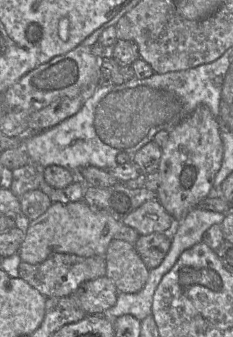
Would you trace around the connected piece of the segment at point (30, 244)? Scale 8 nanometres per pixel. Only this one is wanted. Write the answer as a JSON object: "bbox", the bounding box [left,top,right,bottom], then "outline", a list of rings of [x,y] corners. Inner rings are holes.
{"bbox":[18,200,123,264],"outline":[[[84,200],[66,204],[53,202],[39,218],[24,222],[25,239],[18,254],[21,261],[29,264],[39,264],[54,253],[105,256],[109,243],[122,225],[123,222],[104,211],[93,209]]]}

